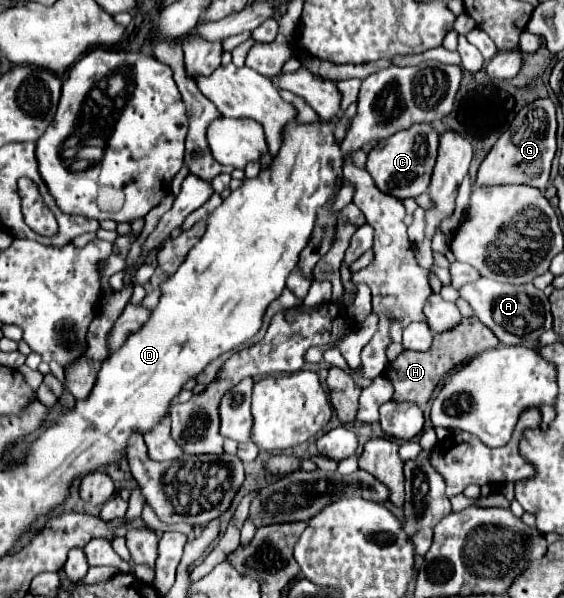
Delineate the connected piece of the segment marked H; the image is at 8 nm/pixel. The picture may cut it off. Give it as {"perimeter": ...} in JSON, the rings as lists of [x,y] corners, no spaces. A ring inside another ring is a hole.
{"perimeter":[[[475,316],[463,318],[455,328],[435,334],[433,344],[427,352],[403,350],[393,362],[387,364],[383,376],[395,388],[395,394],[393,394],[395,402],[407,400],[407,402],[415,402],[419,406],[425,406],[429,402],[429,398],[433,396],[433,392],[437,390],[437,386],[443,384],[443,380],[449,372],[453,372],[457,366],[465,364],[475,354],[481,354],[481,352],[497,348],[497,346],[499,346],[499,340],[495,338],[495,334],[487,326],[483,326]]]}

